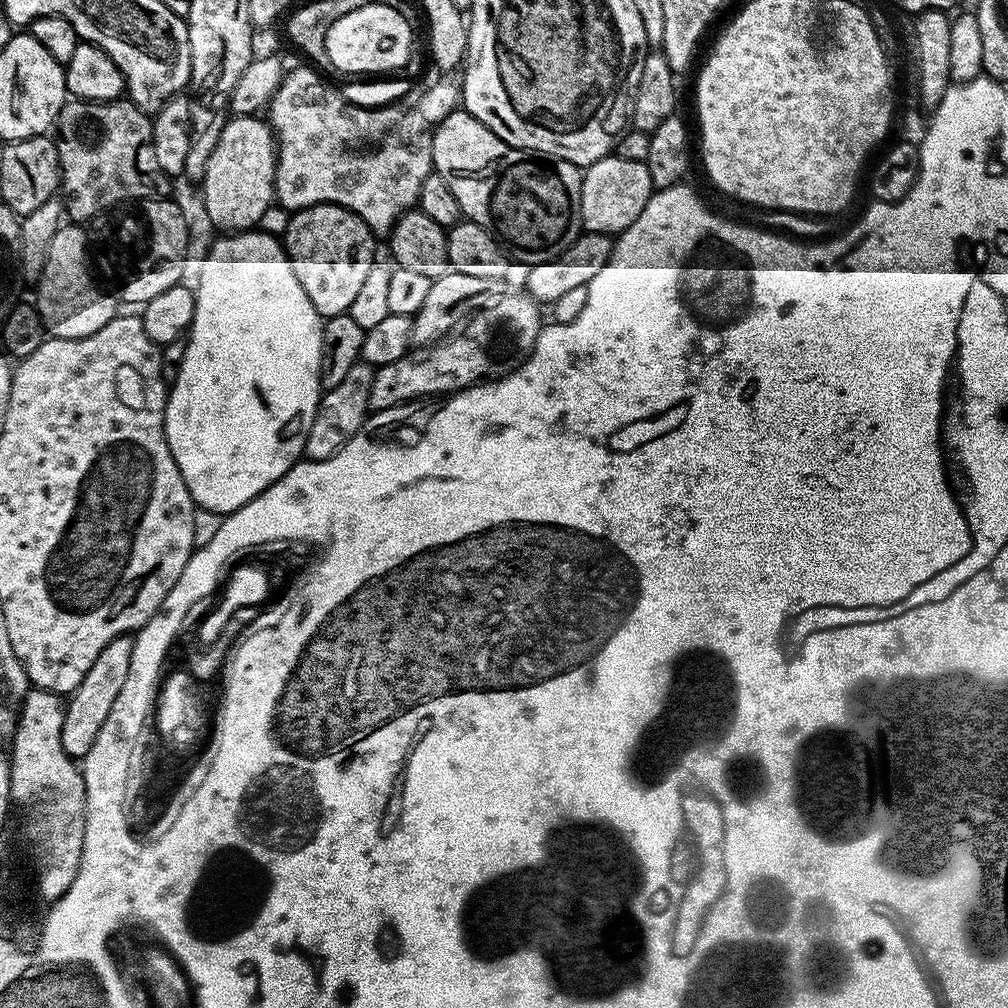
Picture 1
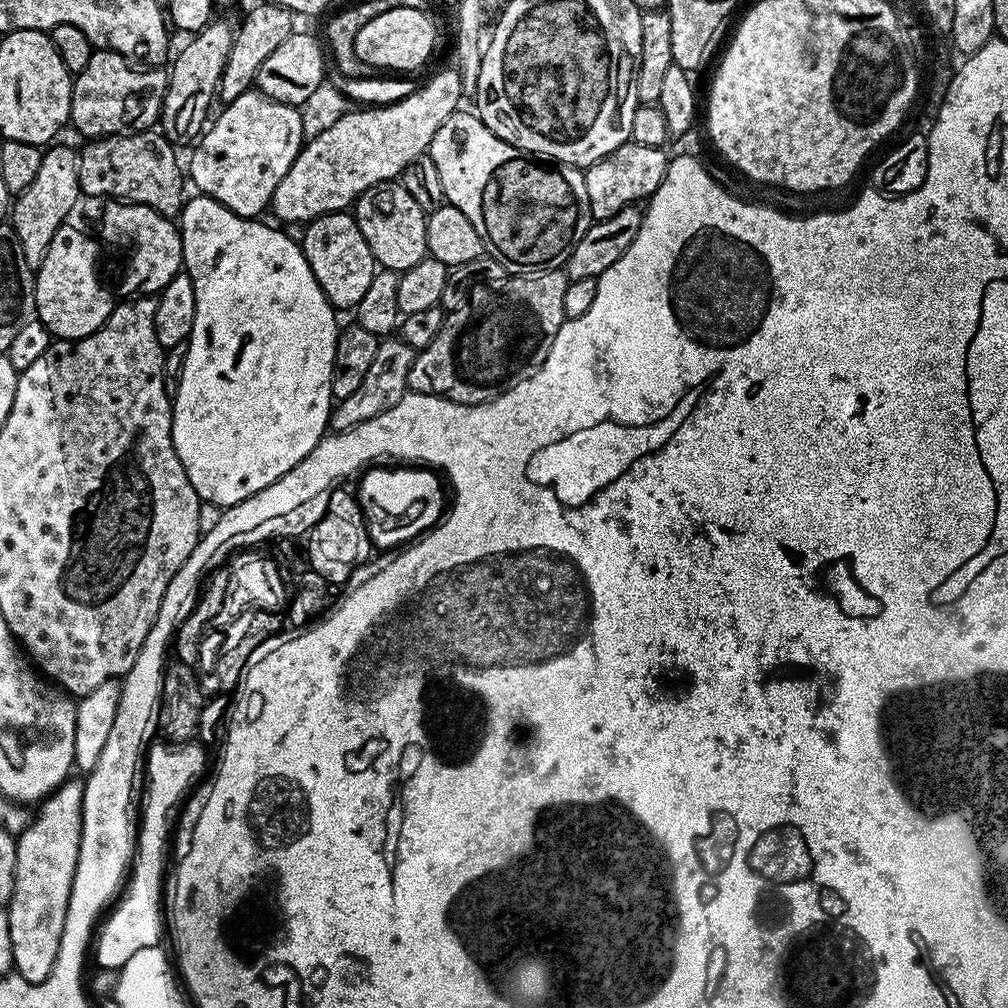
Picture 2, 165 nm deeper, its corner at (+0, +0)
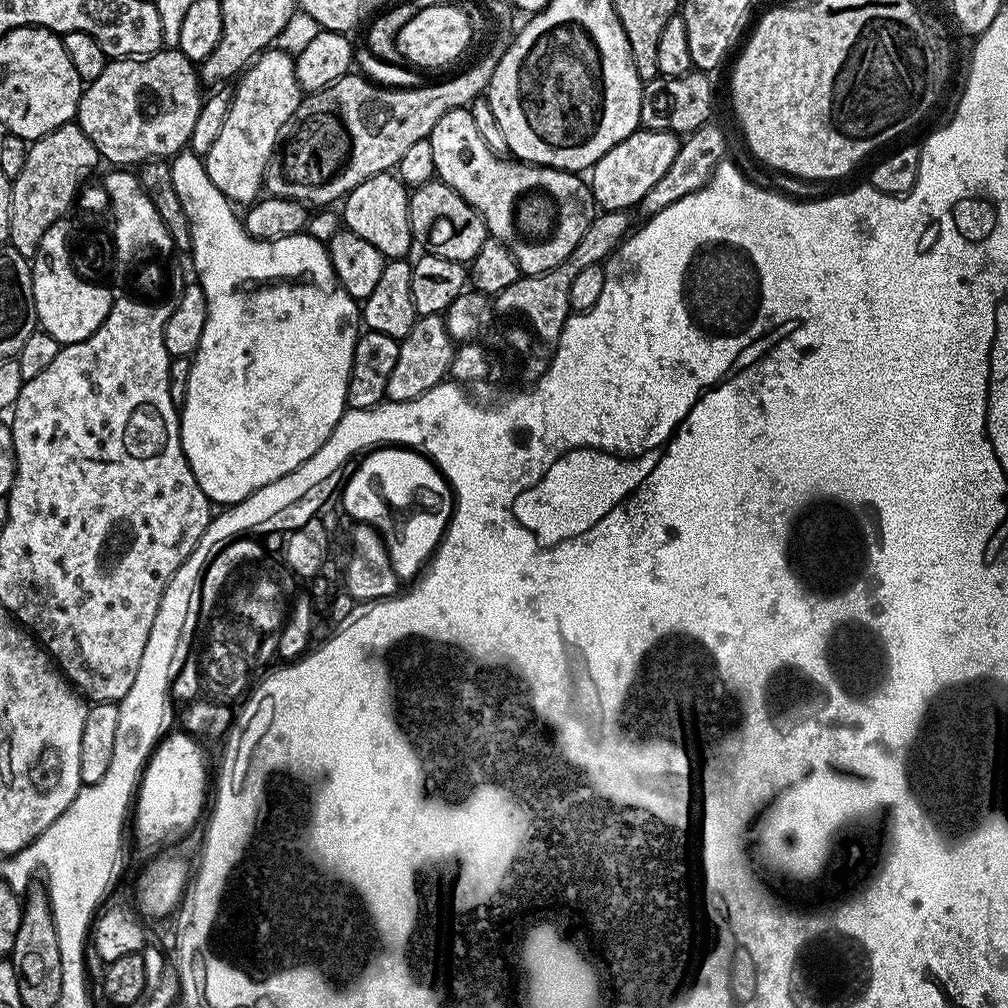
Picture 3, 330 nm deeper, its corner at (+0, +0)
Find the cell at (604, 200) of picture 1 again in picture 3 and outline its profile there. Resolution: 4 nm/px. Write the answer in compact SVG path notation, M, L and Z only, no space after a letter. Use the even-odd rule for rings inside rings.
M640 128L631 132L622 142L615 144L609 152L602 154L602 158L598 158L598 162L590 169L590 175L592 175L592 180L590 176L590 187L597 205L605 212L635 209L640 199L666 174L670 164L678 155L681 143L681 137L675 132L663 132L649 128Z

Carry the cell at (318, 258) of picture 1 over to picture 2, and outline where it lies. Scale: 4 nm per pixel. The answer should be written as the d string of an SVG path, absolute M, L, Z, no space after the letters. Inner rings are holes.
M351 211L331 212L311 221L305 230L302 243L306 262L310 262L310 270L318 282L318 286L326 294L326 298L337 310L355 309L358 302L366 295L370 281L378 271L378 265L366 238L362 238L362 230L358 230L358 222Z

